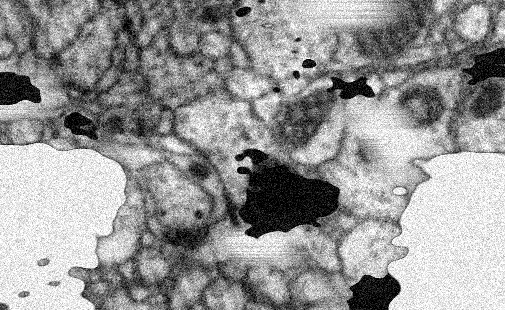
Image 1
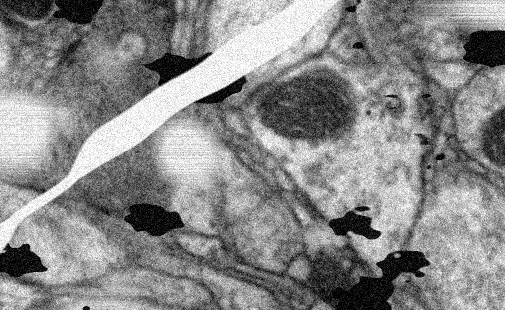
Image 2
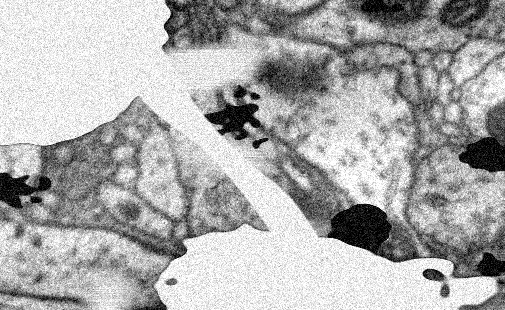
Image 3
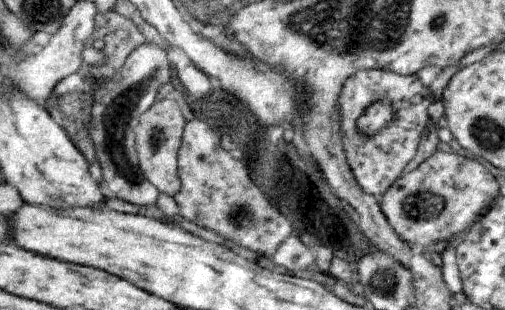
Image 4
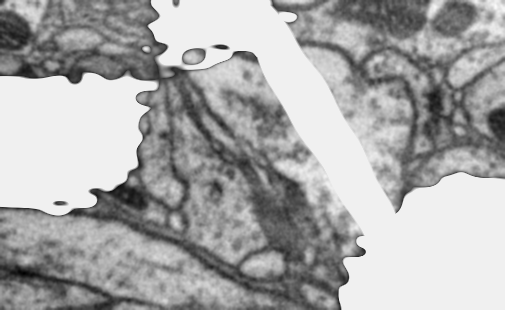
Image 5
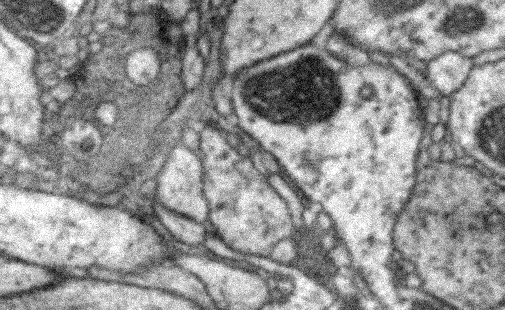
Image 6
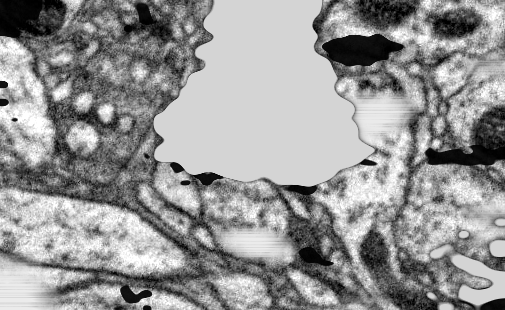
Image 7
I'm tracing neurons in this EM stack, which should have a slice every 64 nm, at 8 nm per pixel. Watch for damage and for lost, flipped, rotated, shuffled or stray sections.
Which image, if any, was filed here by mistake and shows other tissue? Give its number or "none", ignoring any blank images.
1

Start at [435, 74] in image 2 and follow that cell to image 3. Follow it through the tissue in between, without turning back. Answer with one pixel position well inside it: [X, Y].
[474, 55]

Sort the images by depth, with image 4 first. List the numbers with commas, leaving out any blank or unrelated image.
4, 5, 3, 7, 6, 2

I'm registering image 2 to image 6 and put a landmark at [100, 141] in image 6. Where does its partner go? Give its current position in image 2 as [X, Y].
[87, 123]

